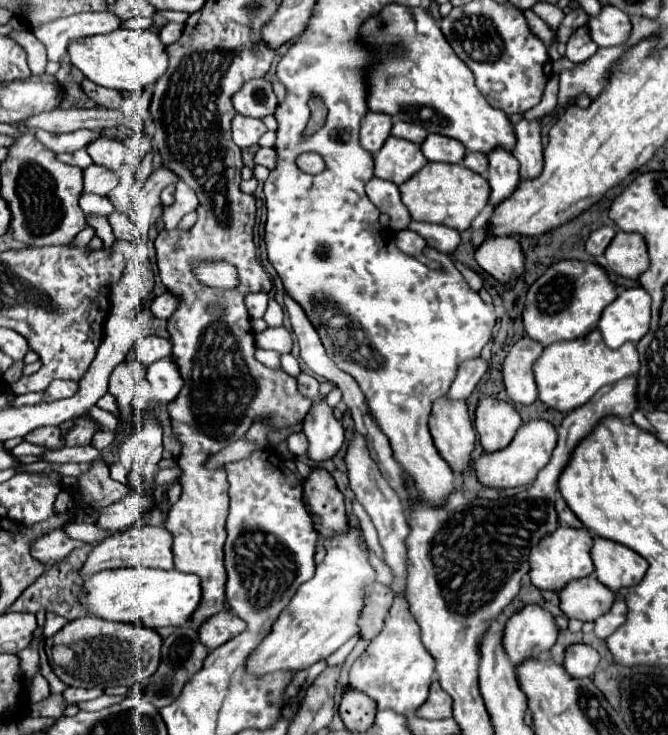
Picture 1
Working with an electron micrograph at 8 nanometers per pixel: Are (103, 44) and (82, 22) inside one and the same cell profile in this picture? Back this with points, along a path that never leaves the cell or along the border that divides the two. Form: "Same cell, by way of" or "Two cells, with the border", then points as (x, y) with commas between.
Two cells, with the border (66, 57), (66, 50), (68, 44), (73, 39), (78, 39), (81, 37), (91, 35), (109, 34), (113, 31), (117, 31), (117, 29), (123, 28)

